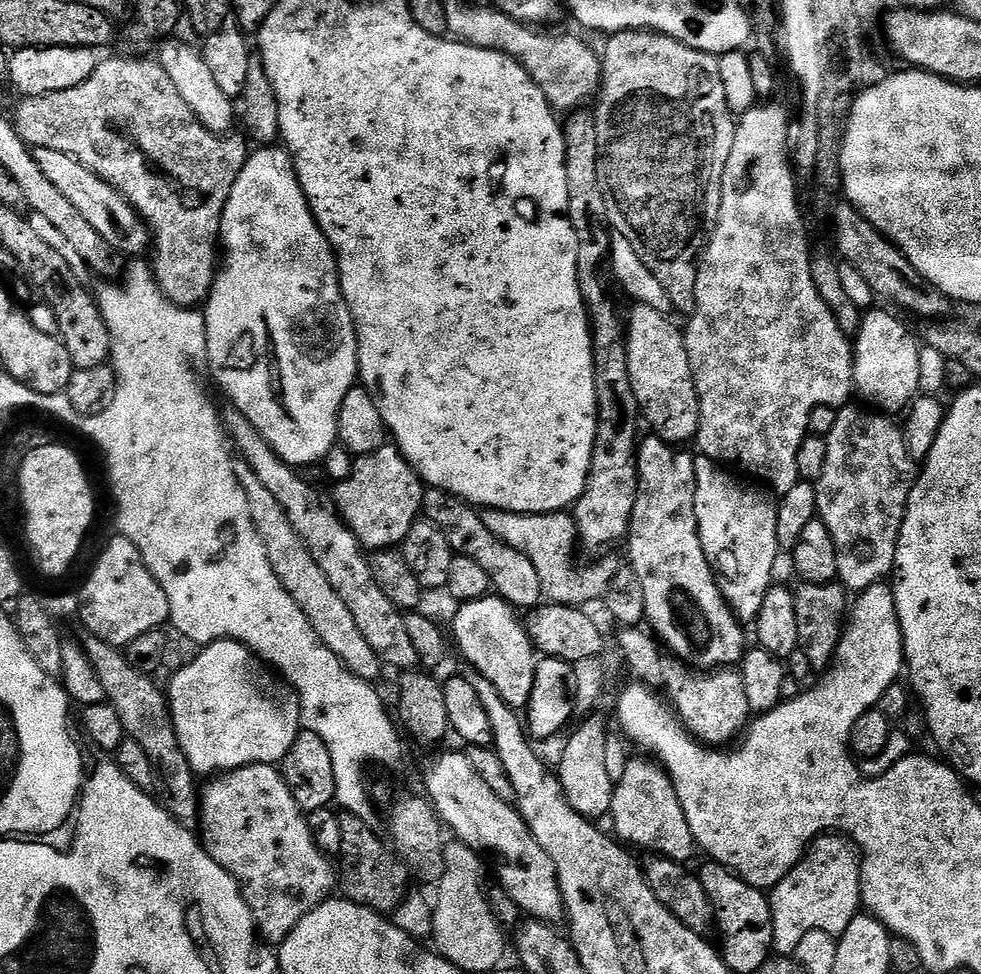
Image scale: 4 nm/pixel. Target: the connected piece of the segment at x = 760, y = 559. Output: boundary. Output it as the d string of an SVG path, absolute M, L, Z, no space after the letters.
M696 460L696 489L692 498L696 515L696 533L700 535L700 546L704 551L712 571L720 586L724 600L732 610L732 615L741 622L755 621L762 610L762 598L773 587L772 571L776 568L776 552L781 551L776 537L776 508L764 496L743 488L731 471L725 470L712 460Z

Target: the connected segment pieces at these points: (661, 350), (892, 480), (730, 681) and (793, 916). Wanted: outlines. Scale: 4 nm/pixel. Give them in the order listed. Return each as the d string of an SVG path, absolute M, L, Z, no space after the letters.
M636 306L626 316L629 382L639 411L653 433L673 446L684 446L695 441L700 425L700 399L696 397L696 384L692 381L692 367L684 348L684 332L671 324L665 313Z
M850 404L841 407L837 411L834 428L825 436L825 444L827 446L826 461L823 466L822 474L819 476L818 480L815 481L814 487L816 489L817 517L826 526L832 541L837 546L837 579L847 591L851 592L851 590L854 590L853 592L861 592L869 586L881 583L884 579L887 579L895 569L897 539L900 536L901 523L904 521L905 506L908 504L909 494L912 492L912 486L915 483L916 464L908 458L908 454L906 453L902 428L898 424L895 425L891 421L893 420L891 417L876 412L870 414L858 408L854 408L853 406L854 405Z
M712 670L707 674L692 674L685 684L673 686L670 704L683 724L684 731L705 746L731 745L750 724L746 688L742 686L742 678L736 670Z
M817 838L786 878L771 889L772 947L781 957L791 957L806 934L825 932L838 938L850 926L862 908L861 863L862 857L851 839Z

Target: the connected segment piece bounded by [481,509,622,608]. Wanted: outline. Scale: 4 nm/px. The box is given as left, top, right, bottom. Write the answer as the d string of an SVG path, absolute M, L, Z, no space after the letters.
M485 509L481 513L485 528L504 545L528 558L540 579L540 590L545 601L565 604L567 608L589 606L595 600L603 601L608 595L610 582L620 571L622 564L605 555L589 568L576 568L572 561L572 547L578 544L576 522L567 511L546 512L543 516L524 516L520 512L502 512Z

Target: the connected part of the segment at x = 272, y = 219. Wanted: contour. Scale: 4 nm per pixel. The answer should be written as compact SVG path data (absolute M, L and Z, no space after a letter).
M264 146L253 151L244 163L242 174L234 182L234 190L230 190L230 198L224 207L222 222L220 223L220 239L222 248L228 253L223 253L222 267L217 271L215 280L212 281L212 291L203 305L204 321L206 322L206 355L208 355L208 368L212 376L228 391L228 396L233 400L235 407L244 413L245 418L253 424L256 431L268 441L272 451L289 466L300 464L316 464L332 447L337 447L338 418L340 407L351 388L357 387L358 373L360 370L360 352L356 348L356 326L352 323L352 313L344 303L344 296L333 285L338 280L338 261L336 253L332 251L332 243L324 237L312 207L304 197L300 179L296 176L296 168L292 165L292 158L280 146Z

